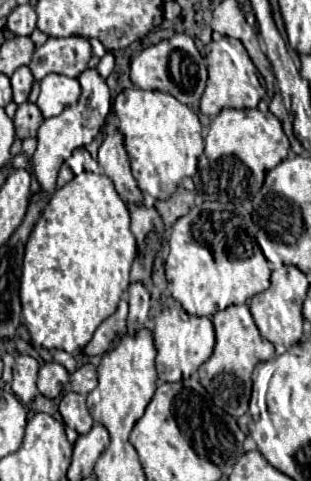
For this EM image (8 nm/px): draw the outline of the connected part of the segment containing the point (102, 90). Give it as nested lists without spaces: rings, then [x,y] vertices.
[[[87,69],[79,75],[79,83],[81,83],[81,97],[77,101],[77,105],[69,107],[67,111],[63,111],[57,117],[45,119],[43,125],[39,127],[37,133],[37,149],[33,153],[33,167],[35,167],[35,179],[39,183],[39,193],[41,193],[41,201],[47,203],[55,191],[55,179],[57,173],[61,169],[61,165],[67,161],[67,157],[71,157],[73,149],[89,145],[99,129],[103,127],[109,111],[111,111],[111,95],[109,95],[109,87],[105,83],[105,79],[99,77],[99,73],[95,69]]]

